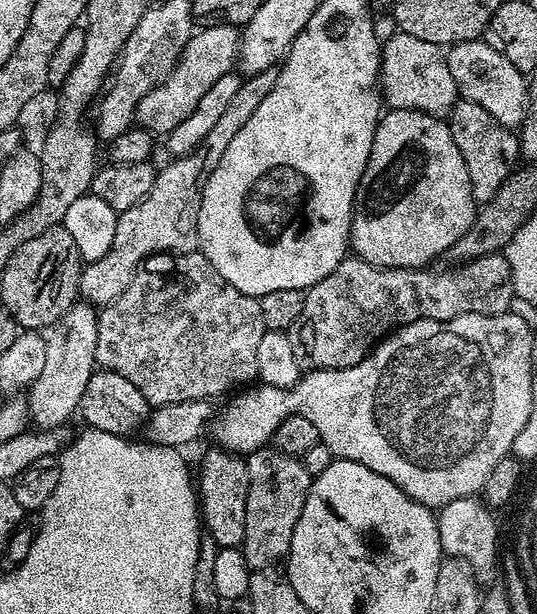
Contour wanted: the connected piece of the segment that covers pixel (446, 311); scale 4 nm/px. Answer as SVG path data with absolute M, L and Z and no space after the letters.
M505 255L477 256L474 260L467 260L465 264L445 267L439 272L426 272L430 270L377 268L375 264L357 258L341 260L336 270L332 270L332 274L316 282L306 292L302 319L290 336L296 358L299 362L337 362L341 367L347 368L370 355L383 337L401 328L403 324L411 324L417 320L451 320L473 312L481 316L501 316L510 311L515 294L512 270Z

